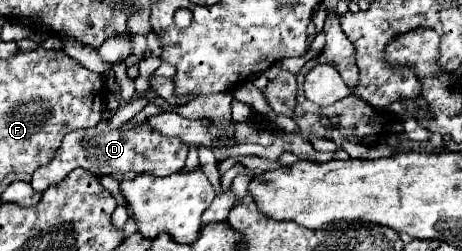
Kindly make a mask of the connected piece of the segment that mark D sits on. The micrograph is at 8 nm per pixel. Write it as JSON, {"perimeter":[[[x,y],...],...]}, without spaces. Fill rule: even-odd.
{"perimeter":[[[101,120],[95,128],[85,128],[85,130],[75,130],[69,132],[63,138],[63,144],[51,164],[47,168],[39,168],[33,174],[31,186],[37,192],[47,190],[47,186],[61,182],[73,168],[93,168],[93,176],[113,176],[115,178],[133,178],[143,172],[151,172],[155,176],[169,176],[173,172],[179,172],[185,166],[187,158],[187,144],[183,144],[179,138],[167,138],[155,128],[151,128],[147,122],[141,122],[133,128],[111,128],[109,120]]]}

